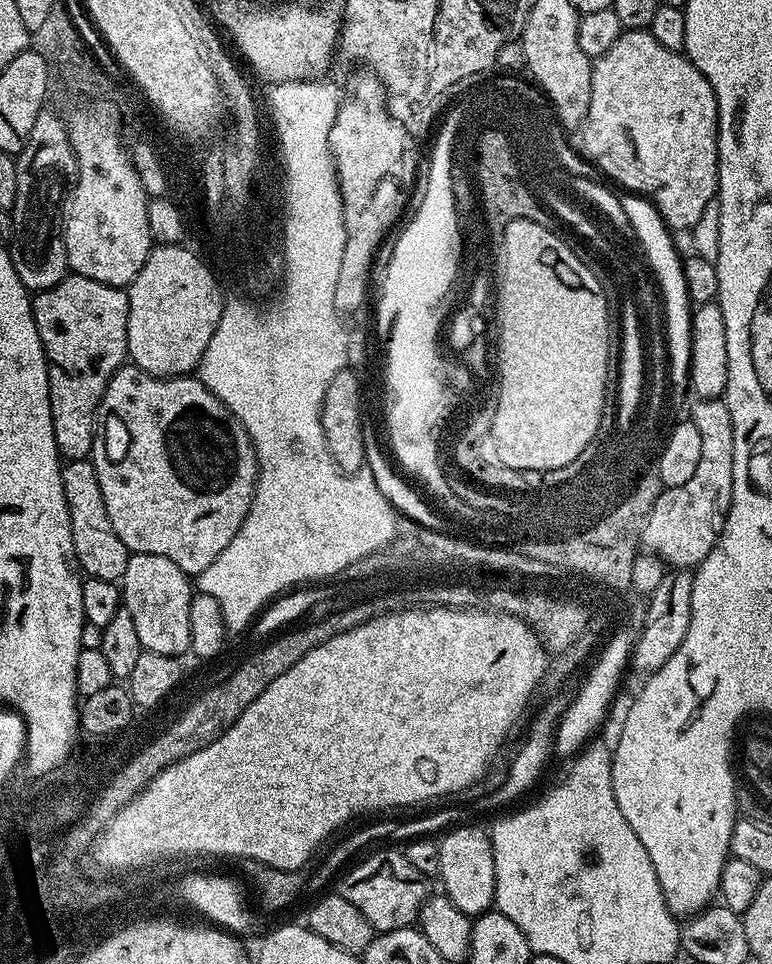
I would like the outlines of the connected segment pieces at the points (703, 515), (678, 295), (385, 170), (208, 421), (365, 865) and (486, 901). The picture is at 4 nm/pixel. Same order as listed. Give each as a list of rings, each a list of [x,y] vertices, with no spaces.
[[[723,399],[695,403],[690,419],[702,438],[698,467],[682,486],[672,488],[672,502],[666,502],[664,491],[653,499],[640,535],[641,545],[650,544],[652,554],[676,570],[695,569],[710,554],[724,529],[734,490],[734,422],[730,422],[728,405]]]
[[[625,191],[619,197],[622,210],[625,211],[627,227],[632,227],[656,280],[660,283],[660,292],[664,295],[664,316],[668,319],[668,334],[666,333],[667,347],[667,379],[668,400],[671,404],[683,402],[689,391],[689,362],[690,350],[692,349],[692,303],[689,298],[689,291],[686,290],[685,274],[682,270],[680,256],[672,241],[672,232],[668,223],[658,214],[658,210],[652,205],[647,196],[637,196],[634,192]]]
[[[363,75],[341,99],[330,130],[330,150],[336,163],[336,182],[346,226],[346,250],[342,250],[344,265],[336,295],[342,308],[352,308],[369,299],[368,275],[372,272],[376,251],[387,238],[388,231],[401,223],[400,215],[413,199],[409,184],[418,161],[417,141],[388,112],[384,87],[375,76]]]
[[[125,363],[110,378],[104,396],[100,399],[100,408],[96,411],[96,437],[92,440],[90,457],[94,470],[98,474],[98,486],[102,486],[102,502],[106,502],[106,514],[110,514],[110,526],[114,526],[114,534],[122,538],[129,553],[145,552],[146,554],[162,554],[162,558],[170,558],[174,566],[178,566],[189,577],[199,577],[200,573],[230,546],[230,538],[238,534],[242,522],[252,505],[256,493],[256,477],[260,474],[260,464],[256,461],[256,451],[252,445],[250,434],[242,426],[238,418],[218,397],[207,388],[195,375],[186,376],[151,376],[135,364]]]
[[[388,848],[385,852],[376,852],[373,856],[366,857],[361,864],[355,864],[339,877],[338,894],[346,898],[346,902],[358,906],[362,914],[366,914],[366,922],[370,922],[373,930],[381,933],[411,928],[419,921],[422,906],[430,895],[430,880],[418,870],[414,870],[414,866],[410,866],[403,851],[395,852],[394,849]]]
[[[461,823],[459,826],[453,826],[447,829],[446,834],[439,837],[438,843],[440,845],[440,874],[438,877],[439,883],[444,883],[442,888],[443,895],[450,898],[450,902],[454,902],[454,906],[458,906],[458,910],[462,910],[462,914],[471,916],[473,918],[481,916],[483,912],[489,911],[493,907],[496,898],[496,879],[494,878],[494,854],[492,853],[492,841],[480,828],[475,828],[472,824]]]

